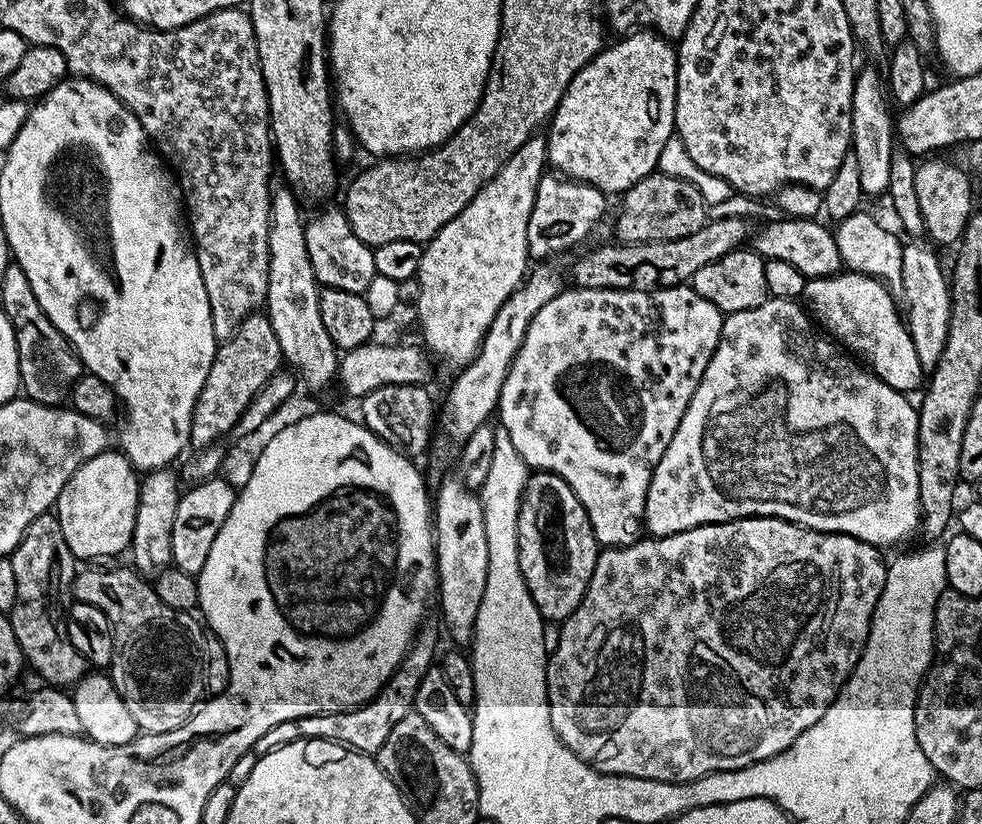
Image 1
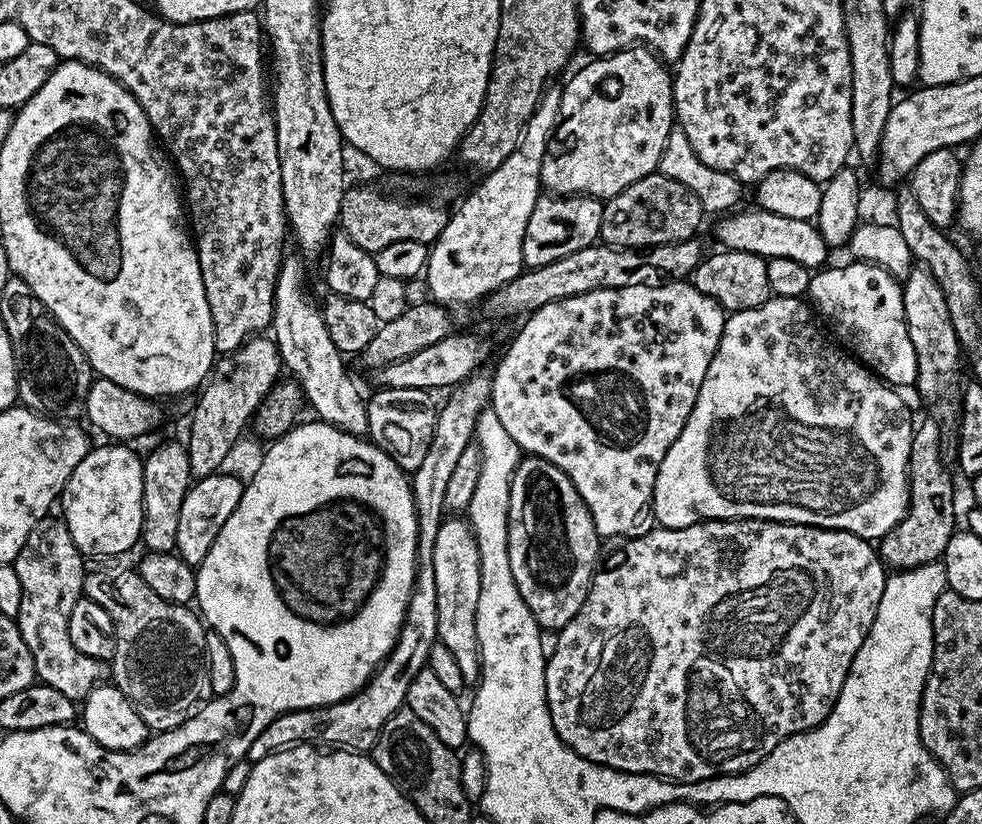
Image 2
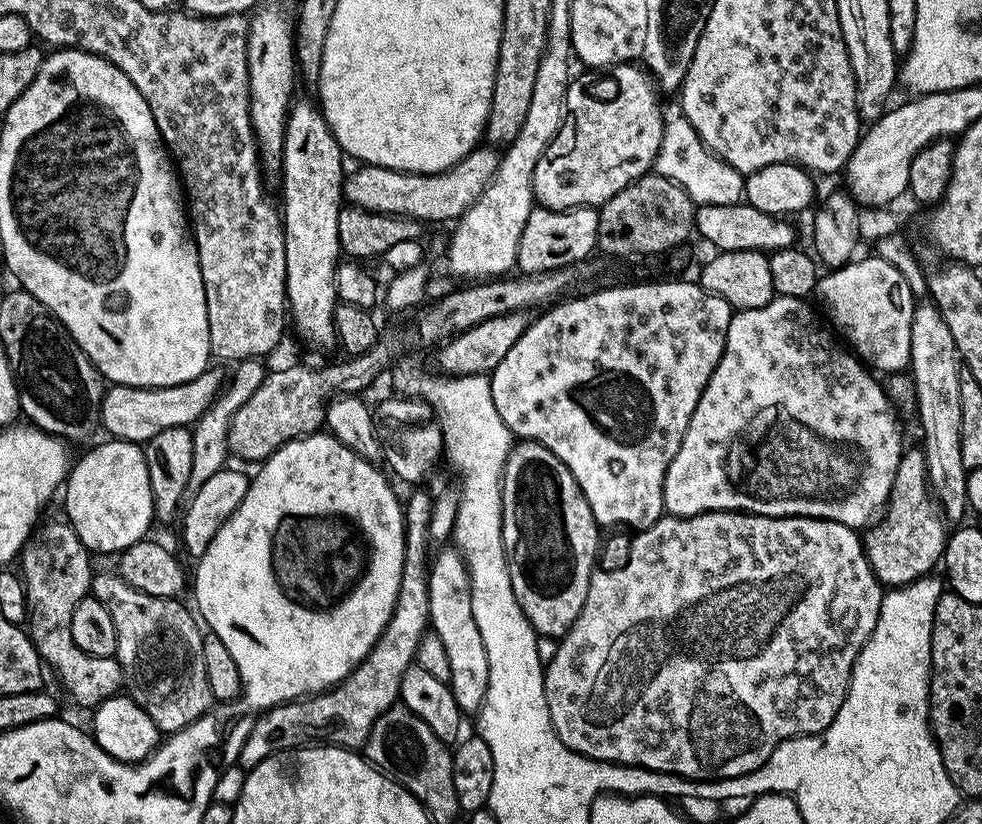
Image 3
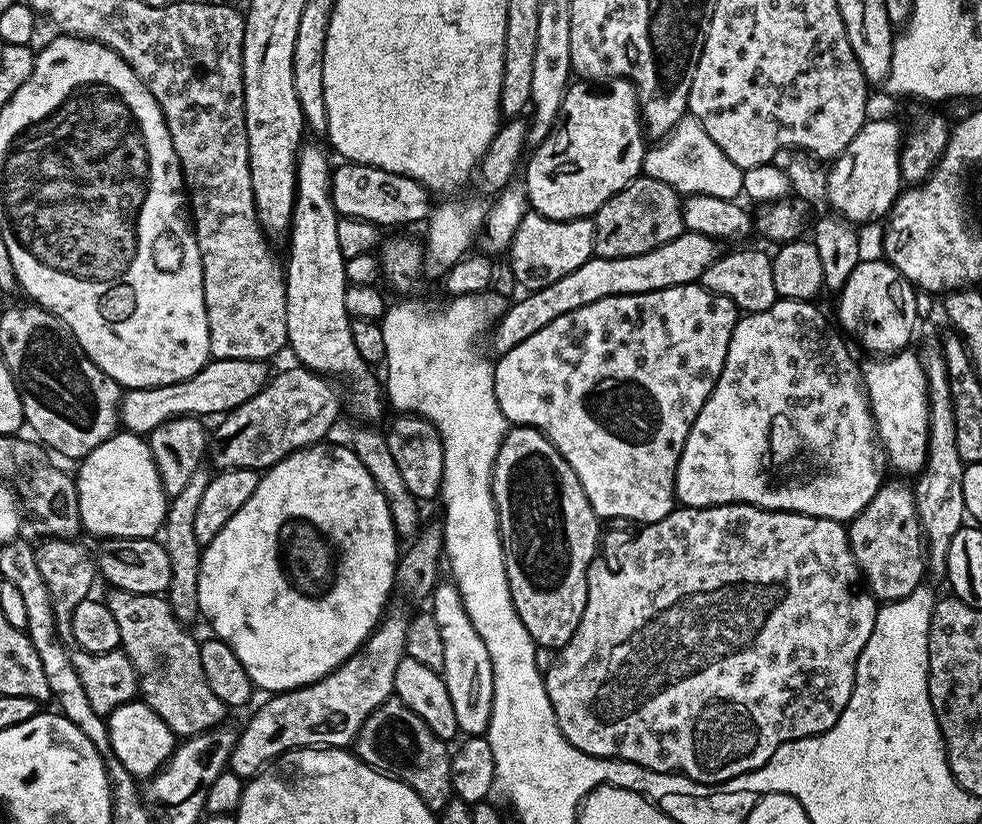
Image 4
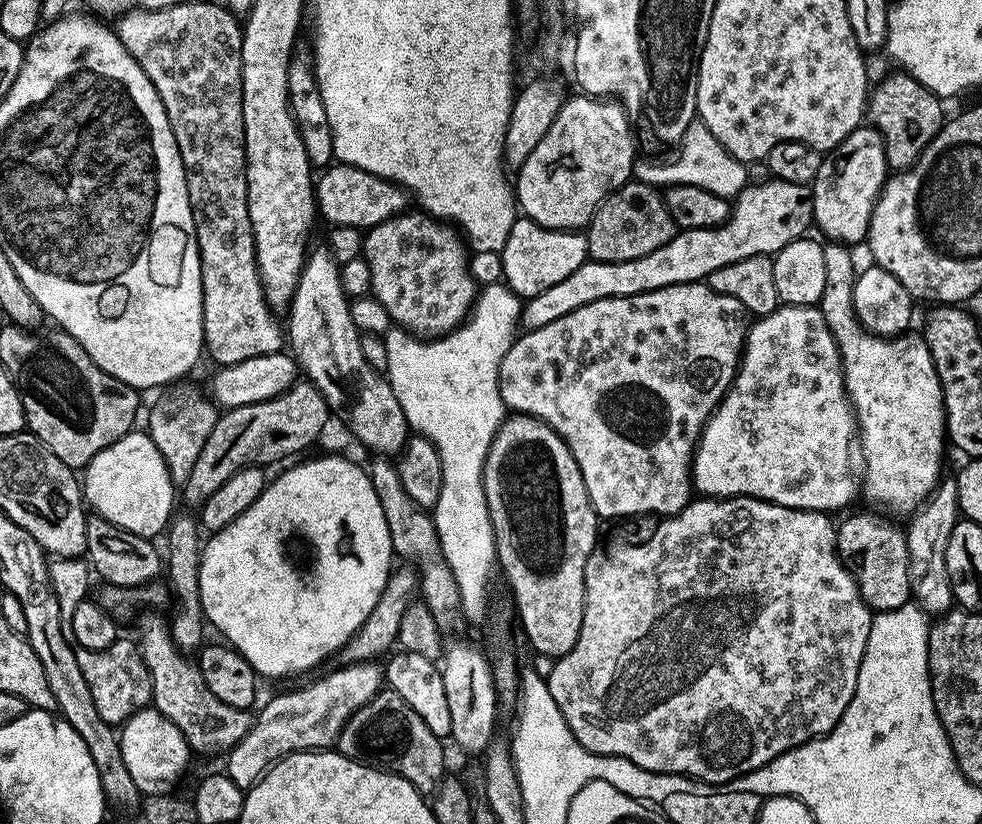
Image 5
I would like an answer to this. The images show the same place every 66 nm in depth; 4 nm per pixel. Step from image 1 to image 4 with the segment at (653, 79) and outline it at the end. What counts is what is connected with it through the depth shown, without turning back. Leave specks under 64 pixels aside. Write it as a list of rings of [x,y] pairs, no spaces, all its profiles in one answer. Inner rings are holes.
[[[609,78],[603,82],[576,82],[569,87],[560,107],[560,119],[550,135],[531,149],[523,169],[522,183],[529,209],[551,220],[582,220],[596,212],[618,190],[641,175],[646,151],[646,132],[640,119],[640,101],[629,80]]]

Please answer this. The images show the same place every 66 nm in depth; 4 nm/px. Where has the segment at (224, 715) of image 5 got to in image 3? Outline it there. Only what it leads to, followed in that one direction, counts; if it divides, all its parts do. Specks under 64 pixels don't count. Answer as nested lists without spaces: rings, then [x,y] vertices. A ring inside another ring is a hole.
[[[97,571],[93,575],[90,592],[98,602],[106,606],[106,610],[110,610],[110,618],[114,618],[114,630],[118,634],[115,658],[122,666],[127,695],[138,702],[142,710],[146,710],[146,714],[150,714],[154,726],[158,726],[161,733],[171,734],[190,726],[199,716],[206,715],[214,701],[210,694],[210,682],[206,682],[204,673],[206,662],[202,662],[205,633],[197,617],[191,611],[188,613],[179,604],[179,599],[167,600],[154,594],[146,594],[127,584],[115,571]]]

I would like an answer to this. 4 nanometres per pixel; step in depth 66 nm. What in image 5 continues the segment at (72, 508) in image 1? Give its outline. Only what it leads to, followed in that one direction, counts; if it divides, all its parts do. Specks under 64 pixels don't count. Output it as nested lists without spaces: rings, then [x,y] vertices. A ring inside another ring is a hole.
[[[144,430],[128,432],[99,452],[83,469],[82,491],[87,507],[95,515],[122,530],[130,530],[130,534],[149,538],[156,538],[167,529],[174,515],[172,503],[178,500],[178,488],[172,483],[170,470]]]

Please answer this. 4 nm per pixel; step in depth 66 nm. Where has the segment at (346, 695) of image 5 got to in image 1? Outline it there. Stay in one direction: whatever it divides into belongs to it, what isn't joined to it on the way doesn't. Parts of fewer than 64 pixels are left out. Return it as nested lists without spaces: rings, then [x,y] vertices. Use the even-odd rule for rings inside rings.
[[[548,266],[533,267],[525,275],[520,287],[513,290],[506,302],[502,302],[498,314],[494,314],[494,322],[490,322],[484,331],[476,357],[455,373],[456,381],[448,390],[444,409],[441,412],[439,409],[438,420],[444,423],[449,438],[456,446],[463,446],[480,424],[493,419],[500,406],[502,382],[506,382],[506,374],[526,338],[526,330],[530,322],[534,322],[534,314],[538,314],[538,310],[542,310],[542,306],[546,306],[546,302],[550,302],[562,290],[559,274],[552,268],[544,267]],[[425,619],[416,632],[416,639],[413,640],[411,648],[404,656],[404,661],[396,672],[384,683],[380,693],[367,700],[366,703],[354,708],[346,708],[338,712],[319,712],[316,716],[303,716],[297,720],[287,720],[278,722],[262,738],[258,738],[254,752],[256,756],[265,756],[270,750],[278,746],[286,746],[295,740],[331,740],[333,744],[342,744],[345,748],[353,752],[363,752],[374,754],[386,742],[390,730],[394,730],[394,725],[402,722],[406,714],[413,711],[418,694],[418,685],[422,683],[422,678],[426,678],[426,670],[434,667],[432,660],[436,656],[436,643],[442,636],[442,628],[435,619]]]

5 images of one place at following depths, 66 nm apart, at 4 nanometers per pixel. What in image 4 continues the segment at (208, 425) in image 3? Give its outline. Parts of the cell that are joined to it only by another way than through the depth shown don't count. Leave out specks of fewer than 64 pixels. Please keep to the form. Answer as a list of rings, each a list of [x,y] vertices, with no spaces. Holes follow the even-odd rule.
[[[202,466],[194,470],[194,478],[168,501],[168,512],[164,515],[162,529],[162,543],[166,554],[170,554],[170,586],[166,593],[168,604],[174,614],[185,626],[191,625],[192,619],[200,616],[200,603],[198,602],[198,574],[200,573],[200,553],[202,546],[198,538],[194,538],[194,517],[198,511],[198,502],[205,492],[206,486],[212,481],[213,473],[207,472]]]

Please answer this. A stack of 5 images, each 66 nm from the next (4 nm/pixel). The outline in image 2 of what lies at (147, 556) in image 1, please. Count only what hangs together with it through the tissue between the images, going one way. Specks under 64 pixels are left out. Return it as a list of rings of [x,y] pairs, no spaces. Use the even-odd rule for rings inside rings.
[[[176,440],[169,444],[160,444],[149,456],[143,457],[142,470],[142,530],[139,543],[145,544],[148,552],[171,552],[176,546],[178,517],[182,511],[182,498],[186,498],[194,483],[190,470],[190,458],[187,447]]]

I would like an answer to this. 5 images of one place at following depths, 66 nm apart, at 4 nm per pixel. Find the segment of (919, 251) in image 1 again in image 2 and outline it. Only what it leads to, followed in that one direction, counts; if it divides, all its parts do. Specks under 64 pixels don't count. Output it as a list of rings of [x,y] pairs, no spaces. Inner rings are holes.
[[[923,266],[913,267],[912,270],[912,273],[908,272],[903,277],[902,287],[906,330],[910,330],[914,358],[918,358],[918,374],[914,388],[915,391],[920,391],[922,399],[929,400],[932,404],[944,400],[940,404],[942,411],[948,412],[951,408],[953,411],[953,401],[958,396],[956,379],[960,376],[960,360],[962,364],[962,349],[958,342],[958,334],[954,334],[954,322],[950,322],[950,310],[946,310],[946,296],[942,294],[942,286],[938,286],[934,274],[930,274],[930,270]]]

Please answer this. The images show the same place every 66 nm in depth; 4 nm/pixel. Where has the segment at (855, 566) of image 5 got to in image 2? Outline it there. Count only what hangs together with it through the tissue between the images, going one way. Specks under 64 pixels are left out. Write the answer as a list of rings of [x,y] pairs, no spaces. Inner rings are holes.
[[[924,420],[915,425],[910,442],[910,458],[908,459],[908,512],[890,530],[884,539],[879,541],[878,551],[881,560],[889,569],[905,572],[918,566],[937,563],[946,550],[946,542],[950,542],[952,533],[957,531],[956,524],[956,492],[952,489],[952,476],[948,473],[948,464],[944,461],[944,444],[940,441],[940,424],[936,420]]]

